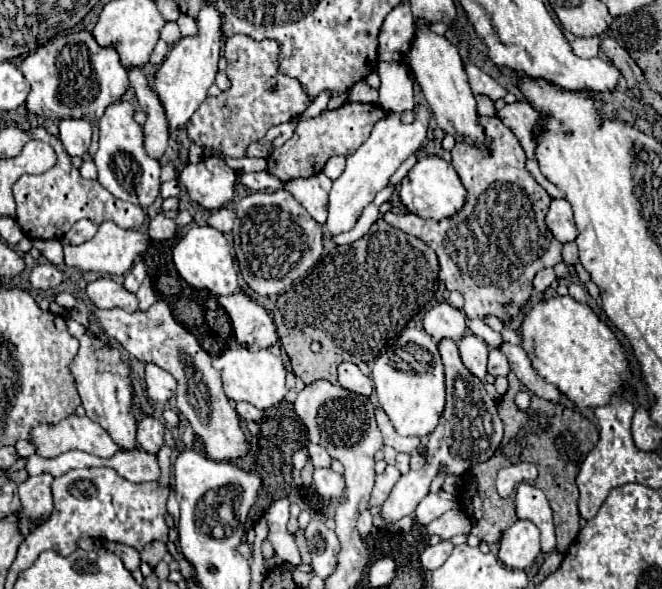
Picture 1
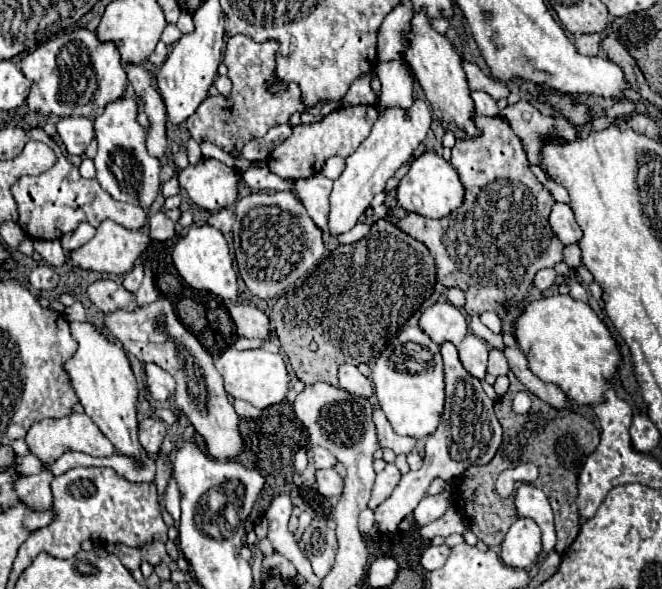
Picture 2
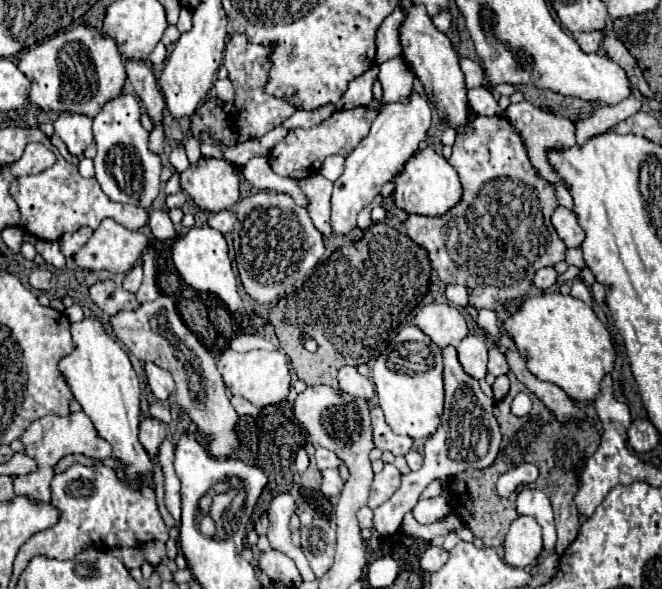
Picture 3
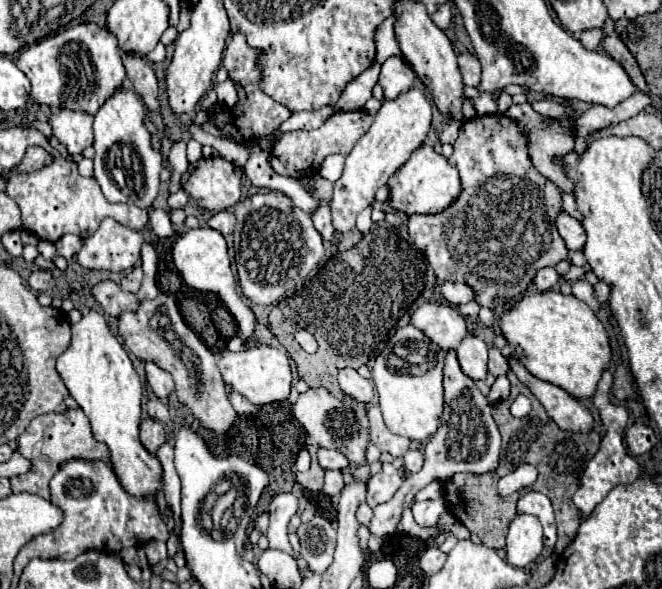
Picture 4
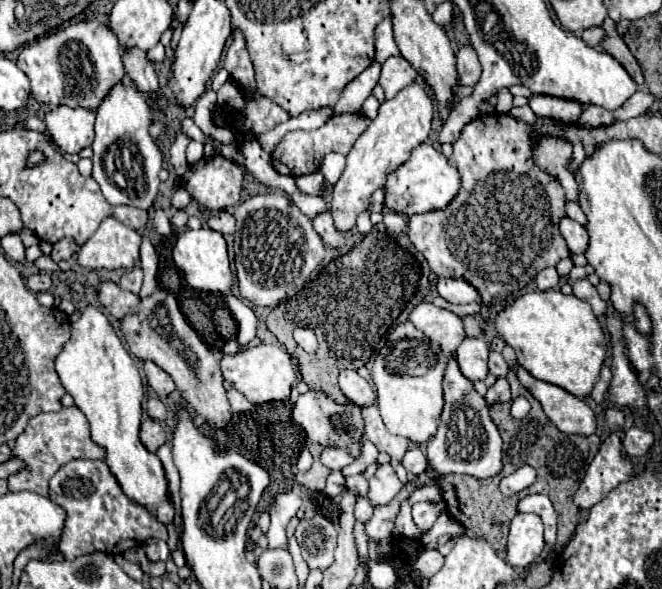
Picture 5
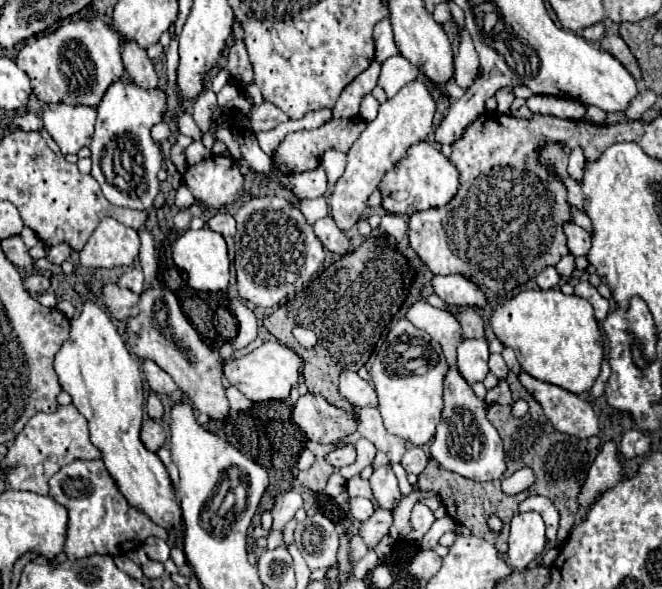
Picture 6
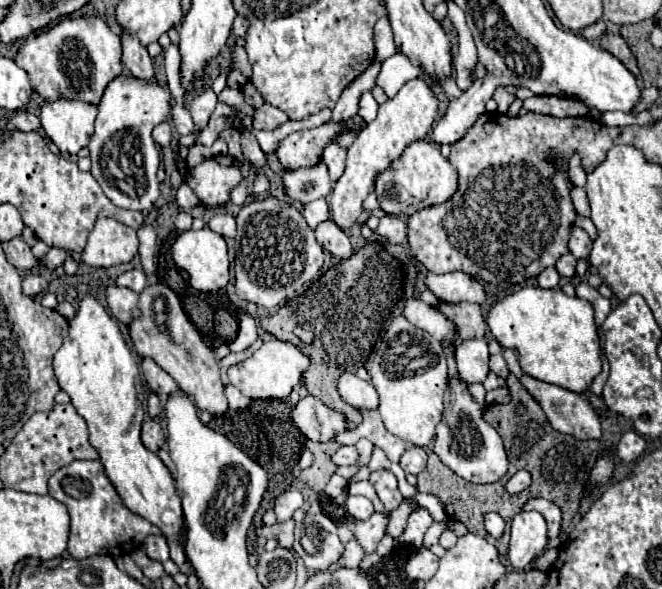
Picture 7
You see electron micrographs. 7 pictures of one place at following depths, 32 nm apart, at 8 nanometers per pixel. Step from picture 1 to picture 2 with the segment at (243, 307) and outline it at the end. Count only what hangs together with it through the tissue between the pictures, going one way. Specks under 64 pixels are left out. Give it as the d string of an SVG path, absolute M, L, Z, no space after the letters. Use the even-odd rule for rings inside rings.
M242 300L238 304L226 302L226 308L236 324L238 336L262 338L262 340L270 338L270 320L262 310L258 310L254 306L246 306Z

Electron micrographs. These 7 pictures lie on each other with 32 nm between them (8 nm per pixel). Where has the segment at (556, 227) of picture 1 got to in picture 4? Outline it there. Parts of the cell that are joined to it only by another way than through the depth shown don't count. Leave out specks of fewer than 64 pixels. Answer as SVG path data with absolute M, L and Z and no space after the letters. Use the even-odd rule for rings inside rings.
M562 212L556 220L558 232L564 238L568 250L584 250L586 244L586 232L582 228L582 224L578 220L574 220L572 216L568 216L566 212Z

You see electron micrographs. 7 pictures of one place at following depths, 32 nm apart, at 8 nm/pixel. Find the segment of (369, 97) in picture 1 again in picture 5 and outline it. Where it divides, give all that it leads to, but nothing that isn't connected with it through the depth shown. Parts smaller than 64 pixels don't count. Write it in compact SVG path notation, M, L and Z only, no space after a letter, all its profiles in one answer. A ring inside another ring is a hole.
M374 60L360 76L356 76L342 92L340 100L334 106L334 114L358 114L362 102L372 94L372 88L378 84L380 64Z

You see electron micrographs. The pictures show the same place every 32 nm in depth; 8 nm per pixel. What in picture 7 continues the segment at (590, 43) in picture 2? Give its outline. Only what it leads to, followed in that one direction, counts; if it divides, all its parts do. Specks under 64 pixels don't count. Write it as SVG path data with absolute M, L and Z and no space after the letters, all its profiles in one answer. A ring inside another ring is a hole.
M596 20L594 24L586 26L586 28L582 30L582 34L584 34L588 40L596 40L596 38L600 38L600 36L604 34L604 30L606 30L606 22L604 22L604 20Z

